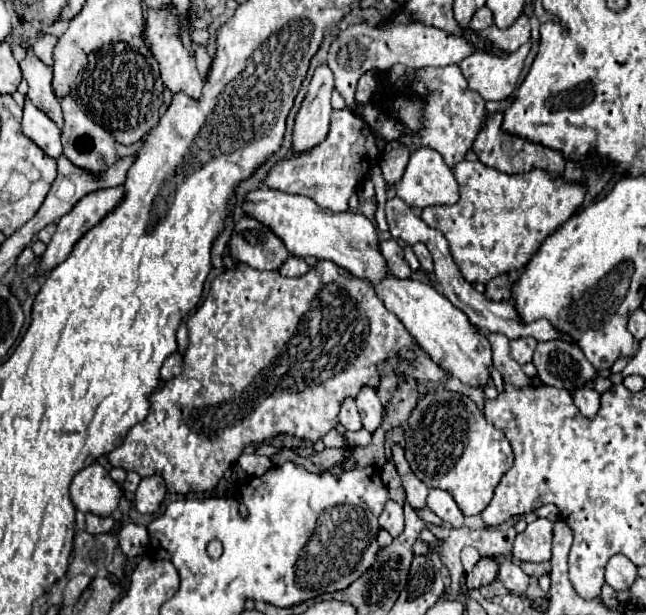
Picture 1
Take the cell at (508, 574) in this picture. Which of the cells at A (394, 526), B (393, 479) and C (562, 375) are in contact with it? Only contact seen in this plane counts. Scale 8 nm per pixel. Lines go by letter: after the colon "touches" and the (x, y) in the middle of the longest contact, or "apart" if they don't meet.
A: apart
B: apart
C: apart

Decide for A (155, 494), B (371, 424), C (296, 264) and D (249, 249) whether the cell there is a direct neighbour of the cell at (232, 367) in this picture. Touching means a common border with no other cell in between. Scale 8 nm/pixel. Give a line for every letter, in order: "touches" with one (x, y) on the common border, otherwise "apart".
A: touches (159, 476)
B: touches (362, 386)
C: touches (292, 276)
D: touches (256, 268)

